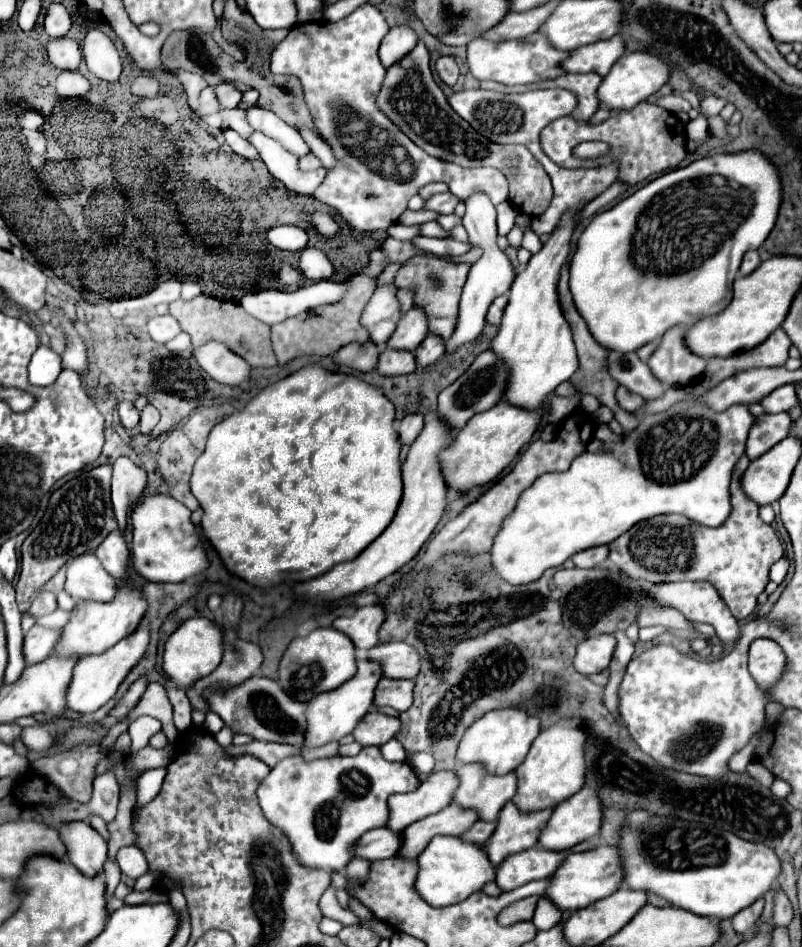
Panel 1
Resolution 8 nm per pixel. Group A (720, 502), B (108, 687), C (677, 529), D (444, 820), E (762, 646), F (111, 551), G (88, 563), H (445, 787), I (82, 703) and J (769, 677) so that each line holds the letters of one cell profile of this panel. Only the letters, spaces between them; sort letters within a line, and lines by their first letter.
A
B I
C
D
E J
F
G
H

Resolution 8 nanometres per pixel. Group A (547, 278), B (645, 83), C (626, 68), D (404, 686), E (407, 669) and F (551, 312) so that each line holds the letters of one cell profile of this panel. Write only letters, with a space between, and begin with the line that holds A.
A F
B C
D
E

